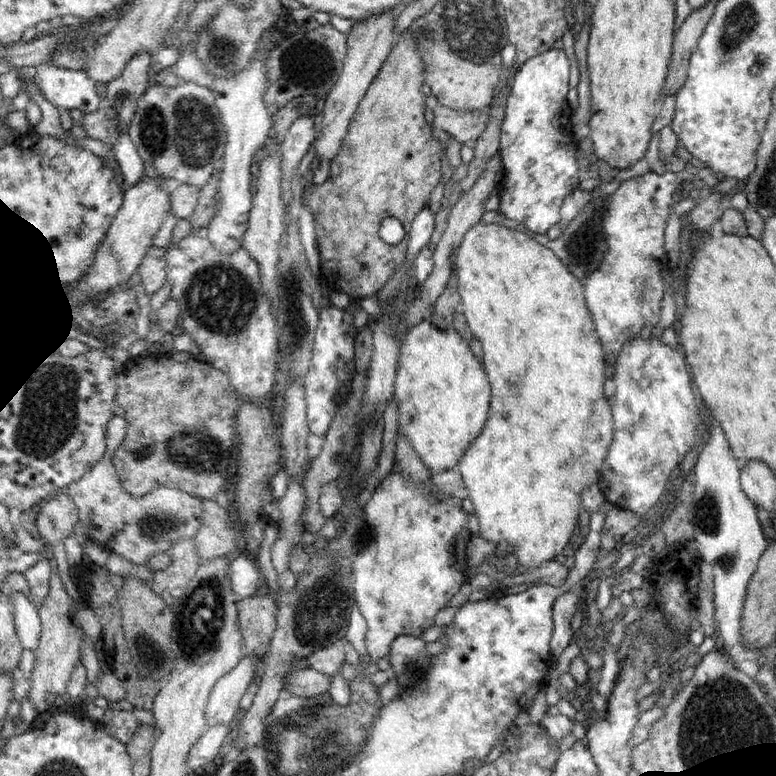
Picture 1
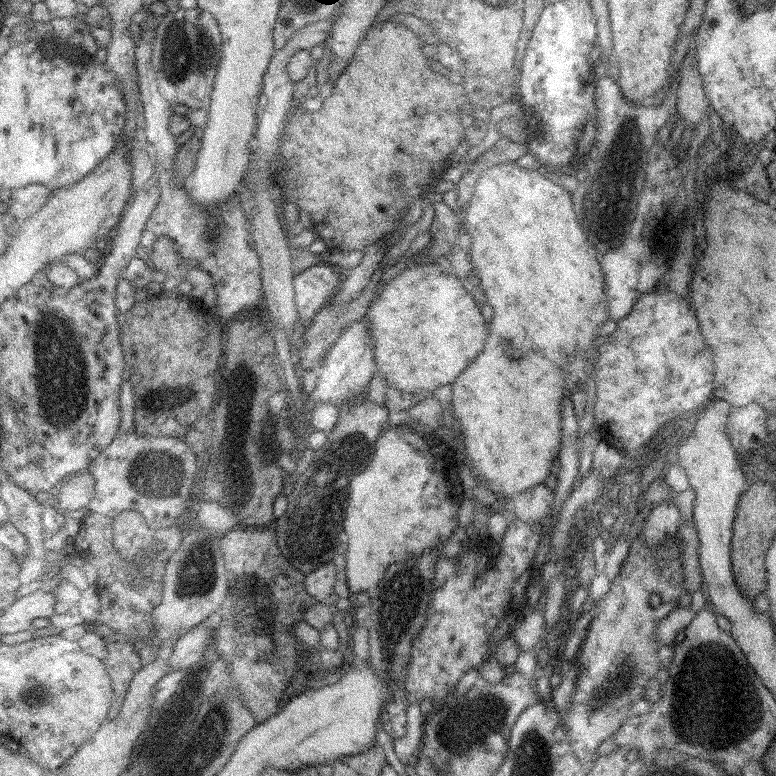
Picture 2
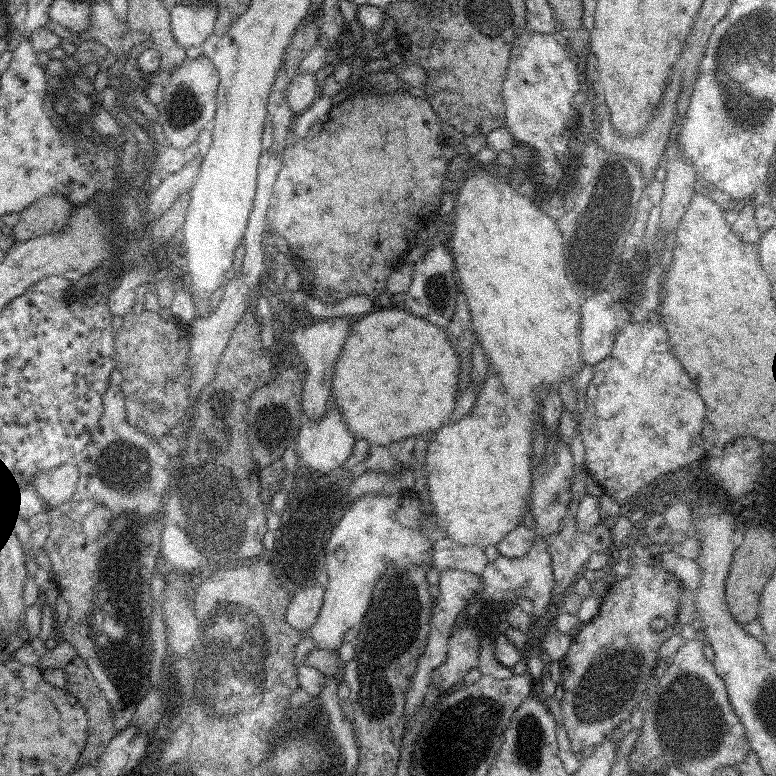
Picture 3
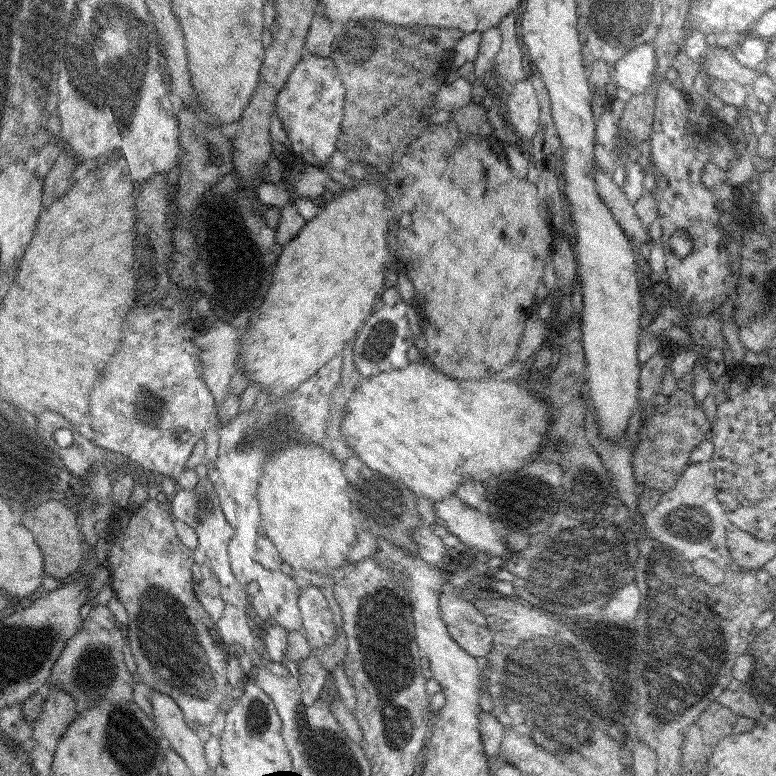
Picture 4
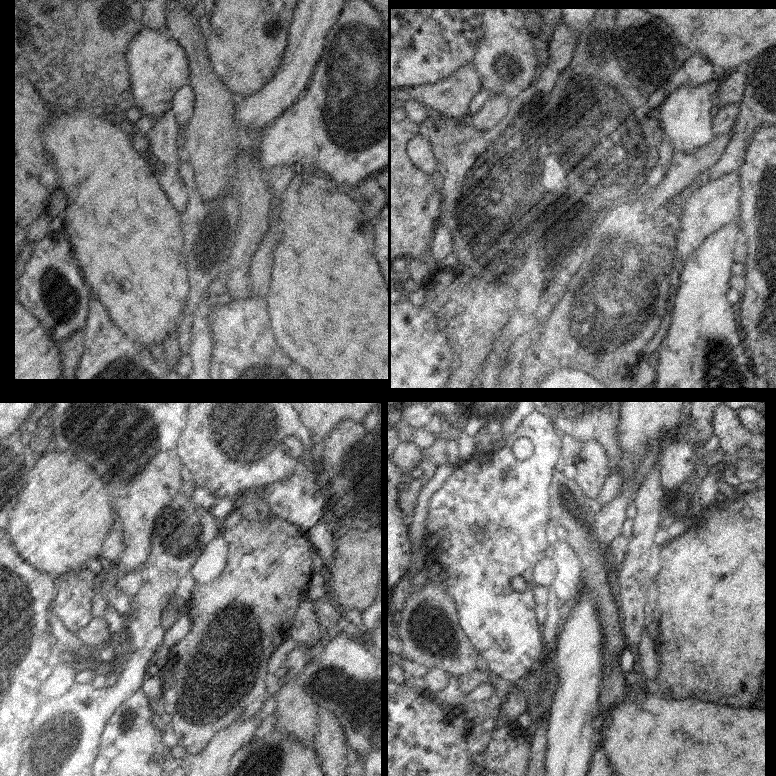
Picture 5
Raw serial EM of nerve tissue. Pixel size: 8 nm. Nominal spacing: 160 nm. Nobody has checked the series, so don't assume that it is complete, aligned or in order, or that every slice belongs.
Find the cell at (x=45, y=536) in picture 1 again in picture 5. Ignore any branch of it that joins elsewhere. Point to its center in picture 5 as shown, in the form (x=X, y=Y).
(x=452, y=98)

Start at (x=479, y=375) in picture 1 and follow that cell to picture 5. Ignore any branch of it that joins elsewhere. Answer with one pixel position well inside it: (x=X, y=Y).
(x=717, y=773)

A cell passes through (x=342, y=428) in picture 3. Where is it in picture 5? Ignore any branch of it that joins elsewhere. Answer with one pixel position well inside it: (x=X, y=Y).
(x=686, y=116)

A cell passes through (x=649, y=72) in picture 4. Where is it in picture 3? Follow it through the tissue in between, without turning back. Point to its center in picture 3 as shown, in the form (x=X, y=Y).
(x=192, y=26)

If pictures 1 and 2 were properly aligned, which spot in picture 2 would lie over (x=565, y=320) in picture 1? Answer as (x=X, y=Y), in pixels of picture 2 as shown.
(x=584, y=280)

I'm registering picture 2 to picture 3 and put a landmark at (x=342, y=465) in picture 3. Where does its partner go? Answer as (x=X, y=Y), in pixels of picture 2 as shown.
(x=359, y=418)

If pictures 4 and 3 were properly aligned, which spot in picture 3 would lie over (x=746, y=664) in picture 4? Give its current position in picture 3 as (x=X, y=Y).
(x=50, y=612)

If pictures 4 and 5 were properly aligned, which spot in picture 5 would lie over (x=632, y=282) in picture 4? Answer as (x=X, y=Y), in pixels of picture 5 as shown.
(x=565, y=627)

